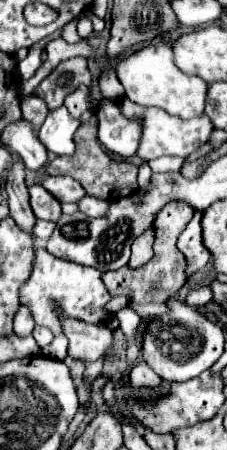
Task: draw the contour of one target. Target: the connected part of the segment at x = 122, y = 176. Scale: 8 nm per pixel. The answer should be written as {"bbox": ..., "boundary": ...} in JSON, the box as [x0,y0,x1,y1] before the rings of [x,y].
{"bbox":[46,115,138,200],"boundary":[[[93,115],[91,119],[82,123],[74,135],[76,150],[72,156],[60,156],[54,158],[52,162],[46,164],[46,172],[50,176],[70,176],[82,184],[86,194],[92,194],[96,198],[104,200],[116,200],[122,194],[132,194],[136,190],[136,172],[138,166],[130,162],[120,162],[116,158],[110,158],[108,152],[104,152],[97,143],[97,117]]]}

